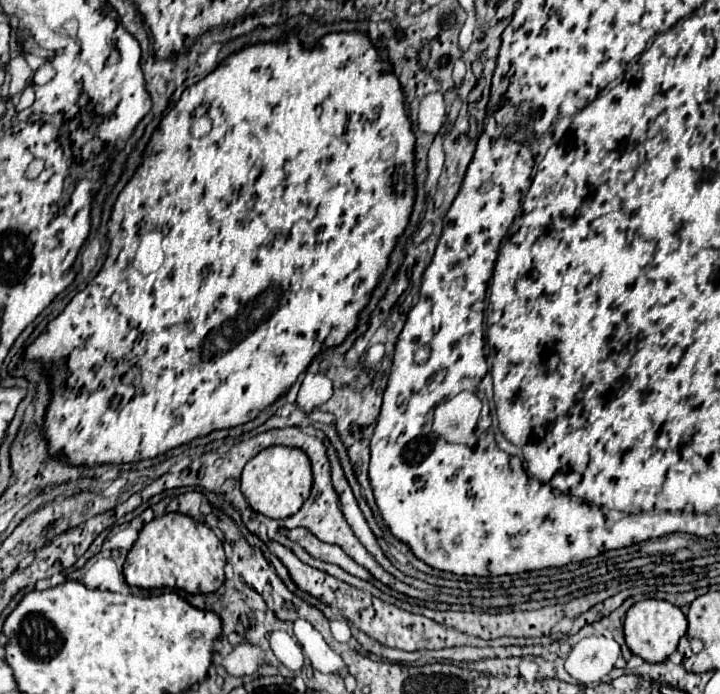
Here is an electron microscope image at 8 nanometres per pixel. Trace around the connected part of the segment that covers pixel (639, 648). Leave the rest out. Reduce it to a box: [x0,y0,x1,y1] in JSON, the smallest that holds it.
[623,600,687,662]

